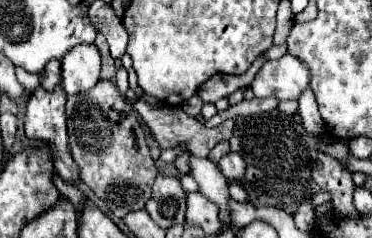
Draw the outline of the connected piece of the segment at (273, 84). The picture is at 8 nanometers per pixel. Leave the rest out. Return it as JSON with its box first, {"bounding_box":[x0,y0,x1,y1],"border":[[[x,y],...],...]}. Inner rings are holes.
{"bounding_box":[251,54,309,100],"border":[[[285,54],[279,60],[269,60],[259,68],[255,80],[251,82],[251,90],[257,98],[277,96],[279,100],[299,100],[309,84],[309,66],[297,56]]]}

